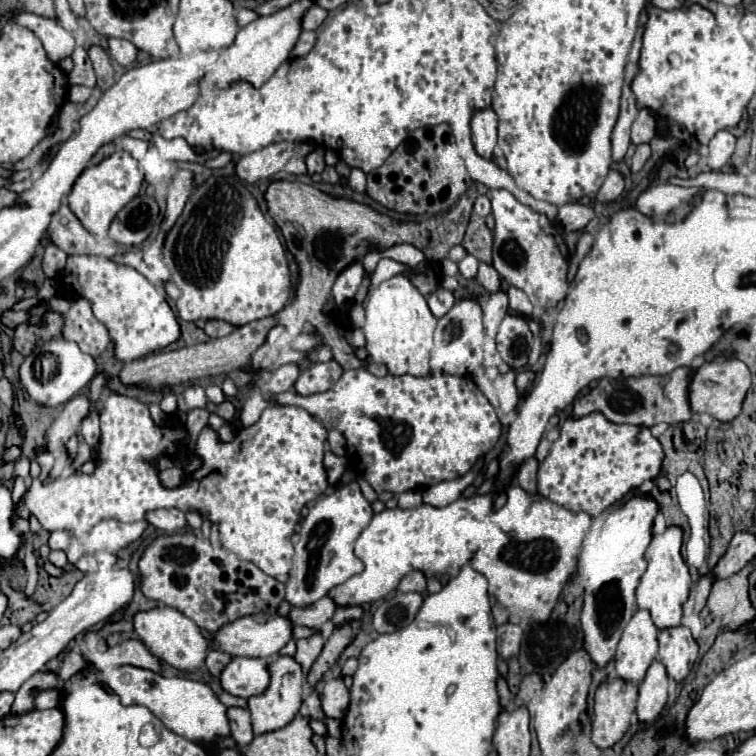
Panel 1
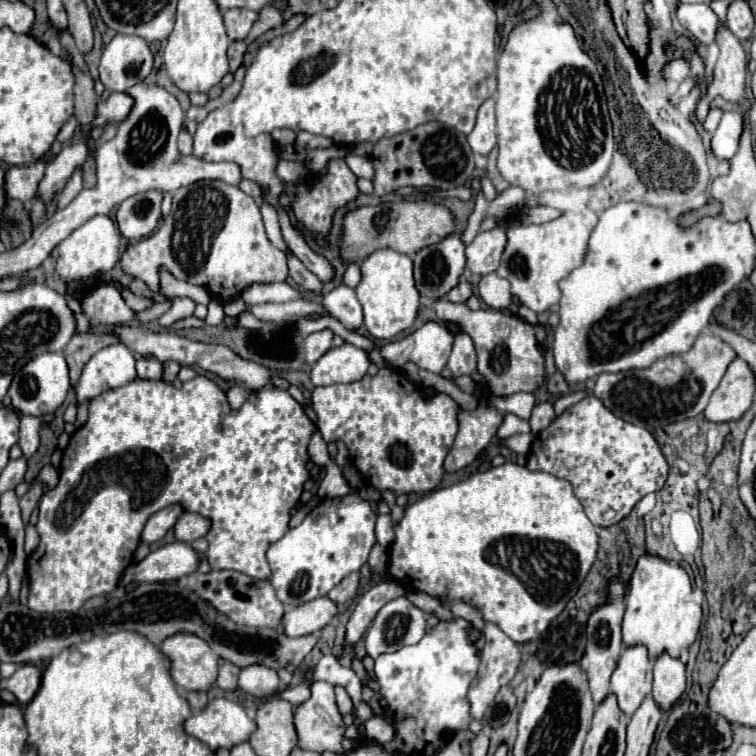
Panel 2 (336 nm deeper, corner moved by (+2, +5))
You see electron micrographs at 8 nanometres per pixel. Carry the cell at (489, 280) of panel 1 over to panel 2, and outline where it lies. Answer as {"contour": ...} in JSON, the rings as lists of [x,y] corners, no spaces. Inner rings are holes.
{"contour":[[[497,273],[483,275],[479,281],[479,295],[483,303],[491,309],[507,309],[511,303],[511,291],[509,281],[499,277]]]}

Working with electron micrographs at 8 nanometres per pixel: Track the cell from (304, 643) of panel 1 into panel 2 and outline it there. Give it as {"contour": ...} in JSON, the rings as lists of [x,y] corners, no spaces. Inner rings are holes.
{"contour":[[[311,669],[305,673],[305,681],[311,687],[311,697],[307,701],[299,703],[293,711],[293,723],[295,723],[295,731],[297,731],[297,747],[303,751],[315,751],[315,753],[339,751],[341,739],[345,735],[345,725],[343,725],[341,713],[337,711],[337,705],[335,705],[335,689],[331,683],[315,681]]]}

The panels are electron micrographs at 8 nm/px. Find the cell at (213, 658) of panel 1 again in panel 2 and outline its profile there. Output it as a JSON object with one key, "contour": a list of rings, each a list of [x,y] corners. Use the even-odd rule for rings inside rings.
{"contour":[[[225,661],[219,667],[219,675],[217,675],[217,685],[221,689],[235,689],[237,687],[237,675],[239,675],[239,667],[231,665],[229,661]]]}

